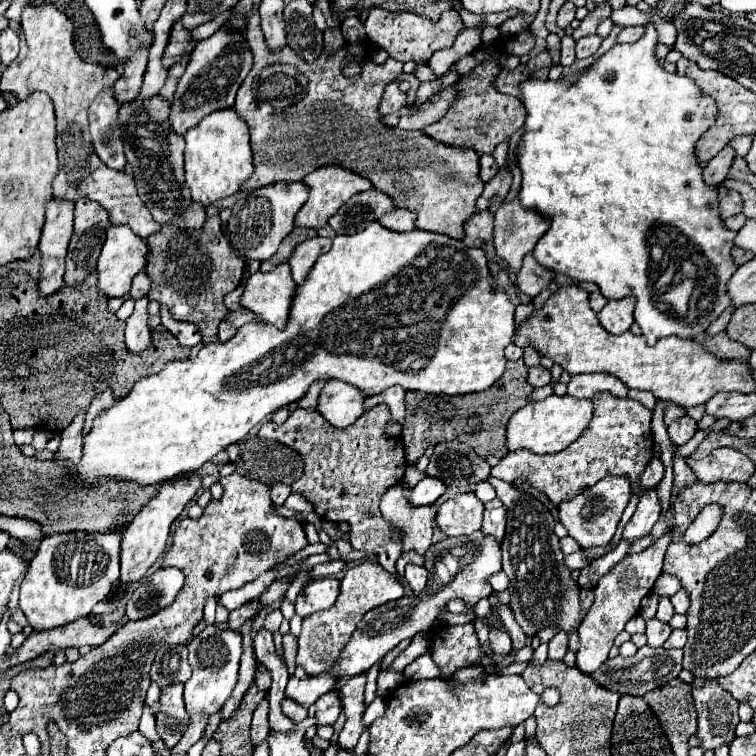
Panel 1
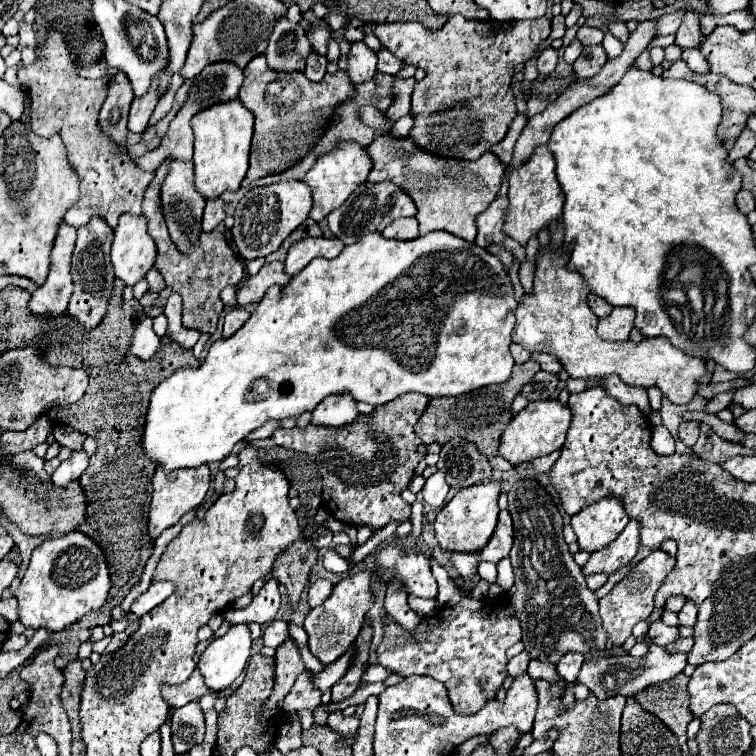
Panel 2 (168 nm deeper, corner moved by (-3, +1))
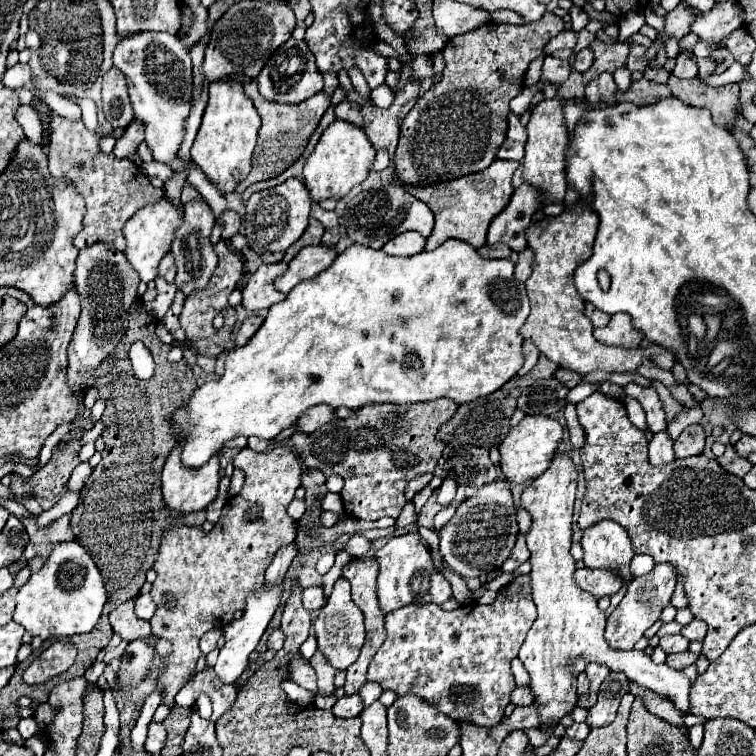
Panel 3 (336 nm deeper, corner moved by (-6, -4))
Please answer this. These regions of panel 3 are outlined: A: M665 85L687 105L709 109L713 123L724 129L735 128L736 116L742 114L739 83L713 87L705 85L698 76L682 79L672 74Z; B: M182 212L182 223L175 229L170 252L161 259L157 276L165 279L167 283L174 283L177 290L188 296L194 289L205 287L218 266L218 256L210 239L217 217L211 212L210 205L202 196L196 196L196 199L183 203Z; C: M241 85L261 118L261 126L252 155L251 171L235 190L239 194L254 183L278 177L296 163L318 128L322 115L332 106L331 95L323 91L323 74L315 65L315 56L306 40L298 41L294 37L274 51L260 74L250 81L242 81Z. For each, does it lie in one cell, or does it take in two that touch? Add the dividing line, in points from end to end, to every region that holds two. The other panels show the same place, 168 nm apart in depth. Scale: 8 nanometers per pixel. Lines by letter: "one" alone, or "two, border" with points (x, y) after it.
A: one
B: two, border (170, 251), (176, 267), (174, 282)
C: two, border (255, 77), (257, 88), (264, 96), (285, 104), (297, 103), (322, 90)

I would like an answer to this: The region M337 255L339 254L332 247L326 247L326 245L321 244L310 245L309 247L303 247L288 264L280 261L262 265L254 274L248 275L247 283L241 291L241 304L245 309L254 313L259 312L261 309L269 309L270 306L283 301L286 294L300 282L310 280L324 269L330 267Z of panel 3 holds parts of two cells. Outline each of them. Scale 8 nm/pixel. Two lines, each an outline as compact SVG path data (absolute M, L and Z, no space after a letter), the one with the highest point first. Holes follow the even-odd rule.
M326 245L303 247L288 263L288 270L274 280L277 291L288 294L300 282L310 280L330 267L337 255L332 247Z
M280 261L262 265L254 274L249 274L247 283L241 291L241 304L244 308L256 313L283 301L286 294L277 291L274 280L287 270L288 264Z

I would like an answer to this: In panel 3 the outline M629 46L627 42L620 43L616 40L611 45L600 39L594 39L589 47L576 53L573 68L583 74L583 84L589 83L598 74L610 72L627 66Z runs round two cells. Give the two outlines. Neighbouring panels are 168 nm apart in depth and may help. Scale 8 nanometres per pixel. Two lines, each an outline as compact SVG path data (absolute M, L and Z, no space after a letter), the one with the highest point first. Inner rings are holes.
M594 39L590 43L589 49L593 53L594 60L592 66L583 73L583 84L589 83L600 73L610 72L613 74L615 69L627 66L629 53L627 42L620 43L616 40L610 45L600 39Z
M586 47L581 51L579 50L575 56L576 63L574 63L573 68L576 69L577 72L580 72L580 74L583 74L592 66L594 57L589 47Z

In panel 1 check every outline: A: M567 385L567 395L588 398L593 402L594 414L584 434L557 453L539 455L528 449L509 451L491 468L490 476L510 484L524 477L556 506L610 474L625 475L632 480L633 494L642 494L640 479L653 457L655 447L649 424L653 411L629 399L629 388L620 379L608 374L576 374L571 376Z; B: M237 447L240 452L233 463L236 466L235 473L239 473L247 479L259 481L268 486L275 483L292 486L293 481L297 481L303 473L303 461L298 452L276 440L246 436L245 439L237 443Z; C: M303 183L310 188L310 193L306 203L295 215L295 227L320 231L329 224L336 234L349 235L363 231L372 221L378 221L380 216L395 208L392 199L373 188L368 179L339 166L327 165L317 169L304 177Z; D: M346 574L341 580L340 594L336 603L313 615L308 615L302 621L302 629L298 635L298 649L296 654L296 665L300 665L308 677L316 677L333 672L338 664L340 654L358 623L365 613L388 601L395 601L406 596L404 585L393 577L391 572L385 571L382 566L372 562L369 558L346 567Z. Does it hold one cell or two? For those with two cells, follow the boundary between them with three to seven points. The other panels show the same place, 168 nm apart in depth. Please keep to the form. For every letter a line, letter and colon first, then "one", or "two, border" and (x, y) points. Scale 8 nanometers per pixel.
A: two, border (626, 396), (615, 396), (611, 392), (602, 391), (590, 398)
B: one
C: two, border (372, 188), (354, 194), (327, 221), (328, 223)
D: one

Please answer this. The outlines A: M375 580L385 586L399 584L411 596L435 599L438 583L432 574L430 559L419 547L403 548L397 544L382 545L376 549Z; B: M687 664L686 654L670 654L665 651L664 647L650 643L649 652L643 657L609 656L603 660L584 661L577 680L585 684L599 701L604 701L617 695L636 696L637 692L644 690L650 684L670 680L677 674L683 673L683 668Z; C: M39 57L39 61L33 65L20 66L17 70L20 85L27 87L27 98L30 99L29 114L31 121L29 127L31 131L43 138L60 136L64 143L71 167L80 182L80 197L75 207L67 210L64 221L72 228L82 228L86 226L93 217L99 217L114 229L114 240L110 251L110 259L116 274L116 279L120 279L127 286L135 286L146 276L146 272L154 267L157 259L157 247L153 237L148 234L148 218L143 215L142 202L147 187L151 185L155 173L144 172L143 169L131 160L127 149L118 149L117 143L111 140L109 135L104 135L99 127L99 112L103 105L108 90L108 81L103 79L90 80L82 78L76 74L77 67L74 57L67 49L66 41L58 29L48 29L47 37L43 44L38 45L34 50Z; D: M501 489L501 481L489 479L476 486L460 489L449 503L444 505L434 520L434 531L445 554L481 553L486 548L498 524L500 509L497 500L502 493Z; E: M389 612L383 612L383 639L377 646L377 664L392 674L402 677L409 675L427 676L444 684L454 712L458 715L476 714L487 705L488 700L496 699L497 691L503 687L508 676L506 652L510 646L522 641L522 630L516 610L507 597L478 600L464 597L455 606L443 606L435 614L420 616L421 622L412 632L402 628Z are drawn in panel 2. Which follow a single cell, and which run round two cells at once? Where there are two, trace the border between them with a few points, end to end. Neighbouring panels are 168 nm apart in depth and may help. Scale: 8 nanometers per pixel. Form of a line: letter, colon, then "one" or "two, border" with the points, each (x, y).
A: one
B: one
C: two, border (142, 214), (136, 215), (125, 212), (117, 219), (117, 224), (114, 228)
D: one
E: one

